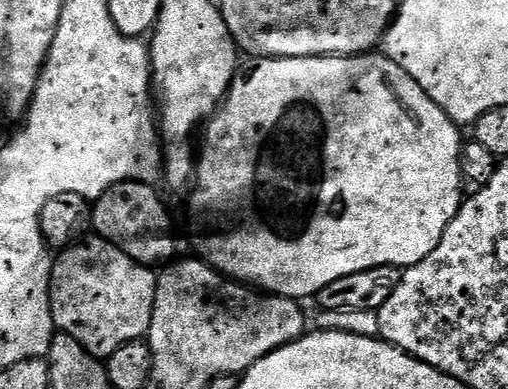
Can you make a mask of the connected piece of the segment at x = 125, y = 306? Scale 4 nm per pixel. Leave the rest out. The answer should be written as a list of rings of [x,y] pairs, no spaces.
[[[97,235],[87,236],[61,250],[50,270],[54,328],[72,335],[91,357],[108,358],[112,351],[124,347],[124,343],[149,334],[158,278],[159,274],[151,266],[133,261],[111,241]]]

